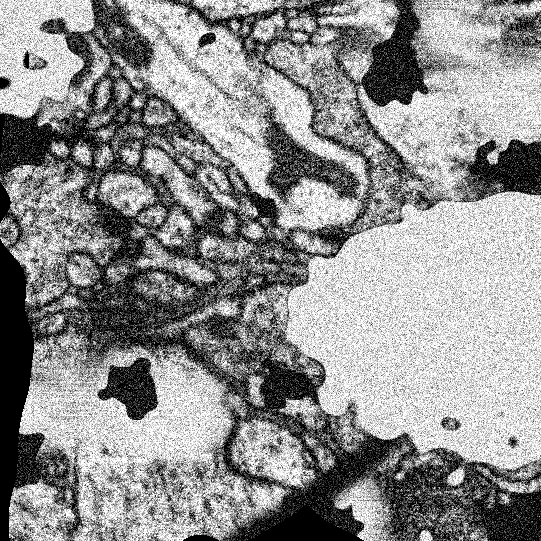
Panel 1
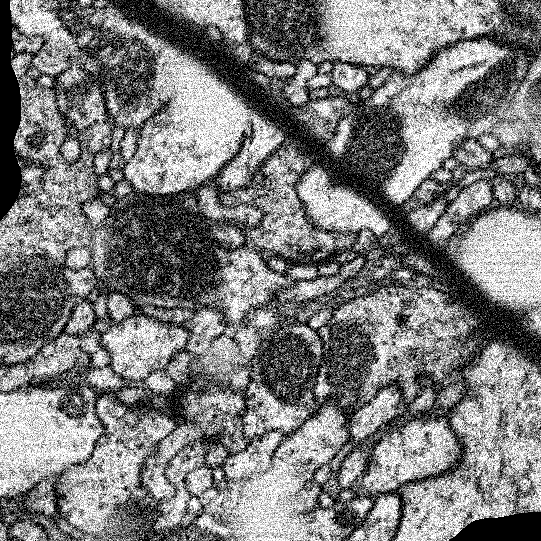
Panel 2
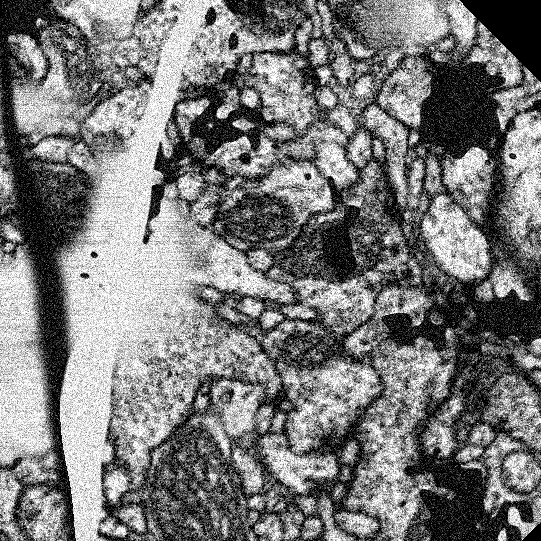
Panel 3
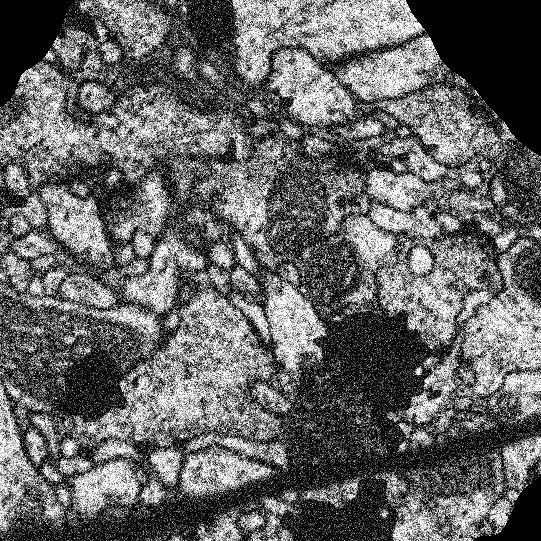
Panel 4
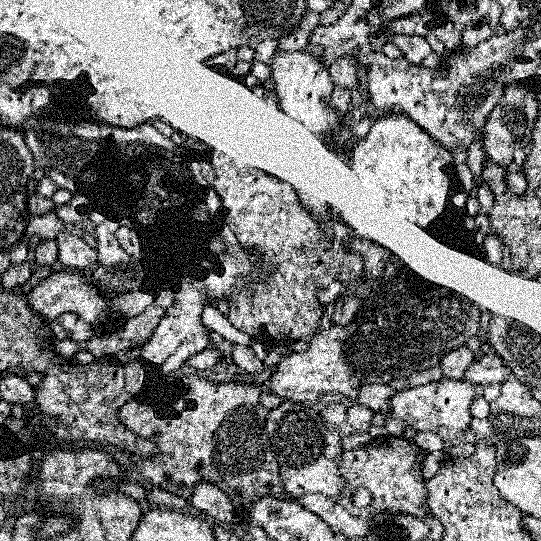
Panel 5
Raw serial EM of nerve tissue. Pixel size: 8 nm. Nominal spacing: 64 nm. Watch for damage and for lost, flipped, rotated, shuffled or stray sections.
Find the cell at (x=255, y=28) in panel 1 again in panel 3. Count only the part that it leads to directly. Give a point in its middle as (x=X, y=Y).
(x=112, y=527)

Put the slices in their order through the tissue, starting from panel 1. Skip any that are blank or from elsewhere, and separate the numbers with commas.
1, 2, 5, 4, 3

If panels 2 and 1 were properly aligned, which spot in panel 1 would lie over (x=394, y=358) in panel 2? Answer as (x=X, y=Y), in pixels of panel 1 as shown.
(x=280, y=360)

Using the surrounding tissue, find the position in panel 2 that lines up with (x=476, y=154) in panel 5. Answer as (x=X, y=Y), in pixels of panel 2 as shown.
(x=118, y=119)

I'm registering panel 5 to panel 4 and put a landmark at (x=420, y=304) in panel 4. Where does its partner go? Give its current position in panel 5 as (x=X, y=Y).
(x=384, y=469)

